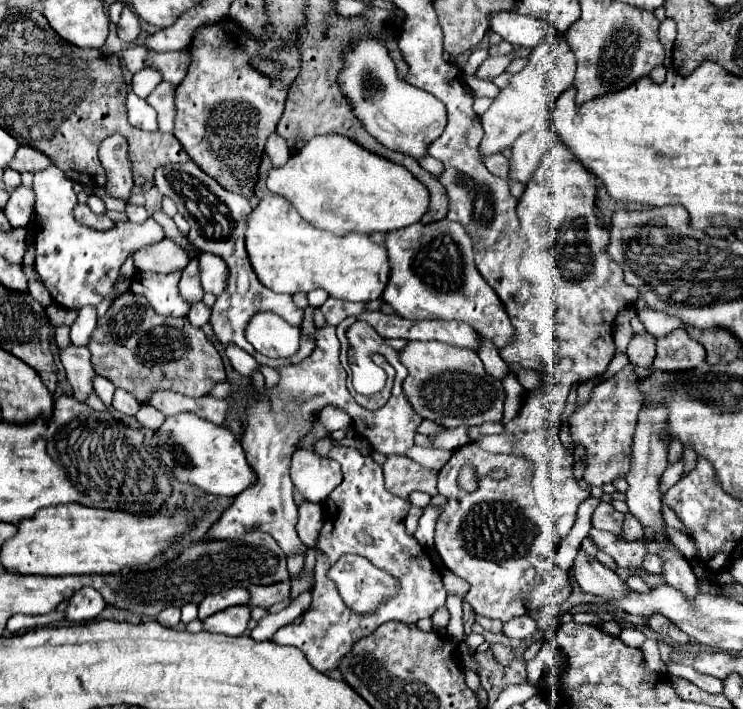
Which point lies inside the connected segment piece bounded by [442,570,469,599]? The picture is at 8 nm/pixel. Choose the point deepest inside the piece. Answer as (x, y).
(454, 584)

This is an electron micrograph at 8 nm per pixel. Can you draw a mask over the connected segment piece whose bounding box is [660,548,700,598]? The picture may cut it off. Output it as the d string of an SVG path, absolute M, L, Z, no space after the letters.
M668 548L662 550L662 554L666 564L664 564L664 578L666 578L666 584L672 586L674 590L682 592L684 596L688 598L694 598L700 594L698 590L698 580L688 564L688 560L684 560L680 554L674 554L670 552Z

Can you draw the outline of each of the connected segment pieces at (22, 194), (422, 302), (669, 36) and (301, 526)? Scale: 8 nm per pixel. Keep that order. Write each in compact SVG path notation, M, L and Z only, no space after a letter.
M20 186L10 194L10 200L4 208L6 218L10 220L12 228L24 228L30 222L34 212L34 190L30 186Z
M446 218L434 224L418 222L398 232L388 232L384 244L390 256L392 272L382 298L396 310L396 314L408 320L434 318L466 322L478 334L496 344L498 350L514 342L516 330L512 328L498 294L478 272L472 240L462 224Z
M666 18L666 20L660 24L658 40L662 42L662 46L664 46L666 50L670 50L672 44L674 44L674 38L676 38L676 24L674 24L674 20Z
M302 502L298 510L300 510L300 520L296 526L298 536L302 538L302 542L306 542L306 546L312 548L320 536L320 530L322 530L322 524L326 518L324 506L312 504L312 502Z

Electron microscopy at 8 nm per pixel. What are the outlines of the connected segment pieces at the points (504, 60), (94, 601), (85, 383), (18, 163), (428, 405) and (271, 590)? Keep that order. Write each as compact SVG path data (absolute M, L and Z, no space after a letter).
M496 56L496 58L486 58L482 62L482 66L476 70L476 78L480 80L494 80L498 74L502 74L506 70L506 66L512 62L510 56Z
M82 588L78 590L70 600L66 608L66 620L70 622L86 622L94 620L102 610L106 608L106 602L102 594L94 588Z
M70 344L68 348L60 350L60 362L66 370L68 382L72 384L72 396L84 402L92 392L92 378L96 374L90 364L90 350L86 346Z
M20 146L18 152L14 154L14 160L6 168L12 168L16 172L38 172L38 170L48 168L50 164L52 162L42 152L30 148L30 146Z
M408 342L404 350L400 350L400 360L408 368L408 376L402 384L410 406L424 420L432 420L444 428L454 428L460 424L480 426L484 422L500 422L504 414L504 388L502 382L492 378L476 352L466 348L456 348L444 342Z
M282 582L274 586L250 586L250 596L250 605L269 608L290 596L290 582Z

